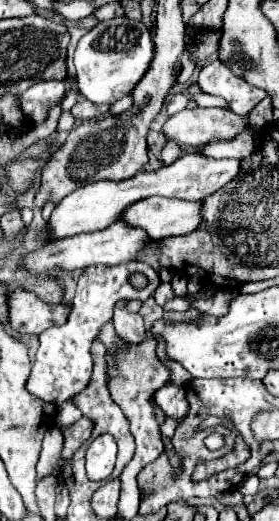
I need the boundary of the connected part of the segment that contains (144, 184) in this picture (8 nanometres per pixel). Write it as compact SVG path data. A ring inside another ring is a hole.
M187 153L179 157L173 165L165 165L157 171L145 173L125 179L125 181L95 181L85 187L79 187L71 195L67 195L53 211L51 221L47 225L47 231L43 231L41 237L47 237L47 233L53 233L57 239L73 237L79 233L93 233L97 229L103 229L111 223L119 221L119 215L131 203L137 203L139 199L147 199L153 195L161 197L177 197L177 199L189 199L189 201L203 201L205 197L219 191L225 183L229 183L241 167L241 159L213 159L203 153Z

